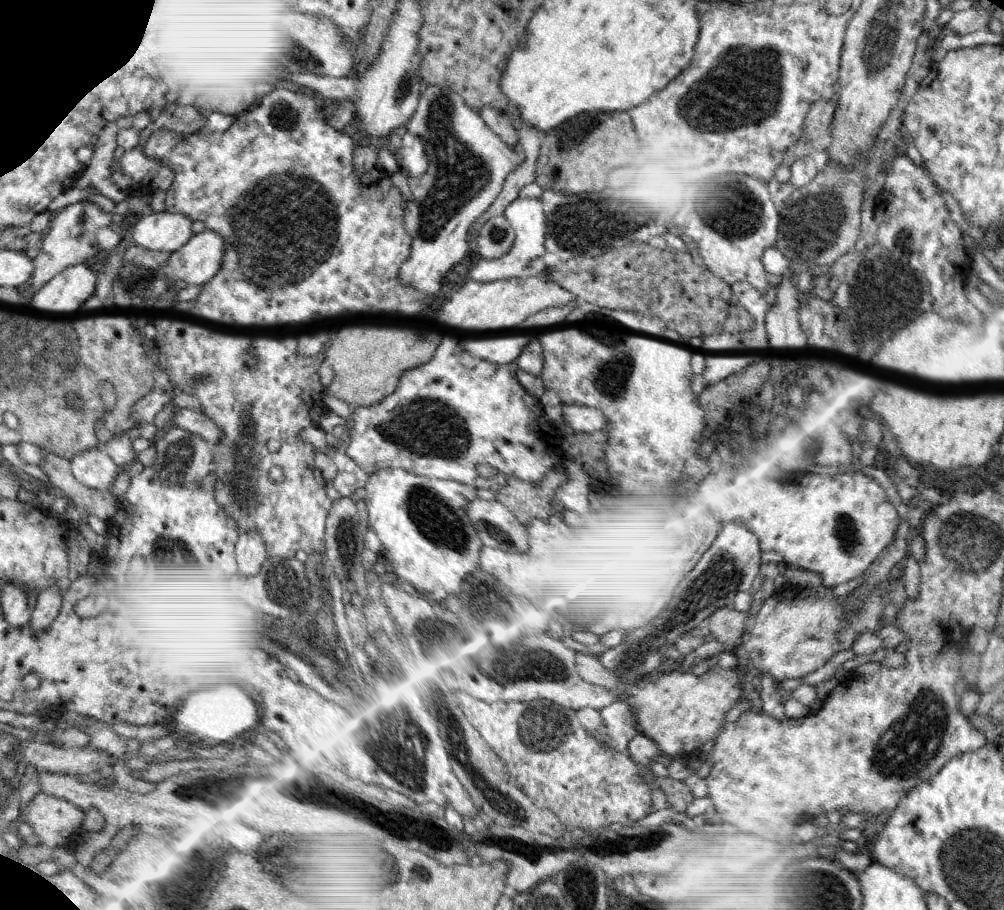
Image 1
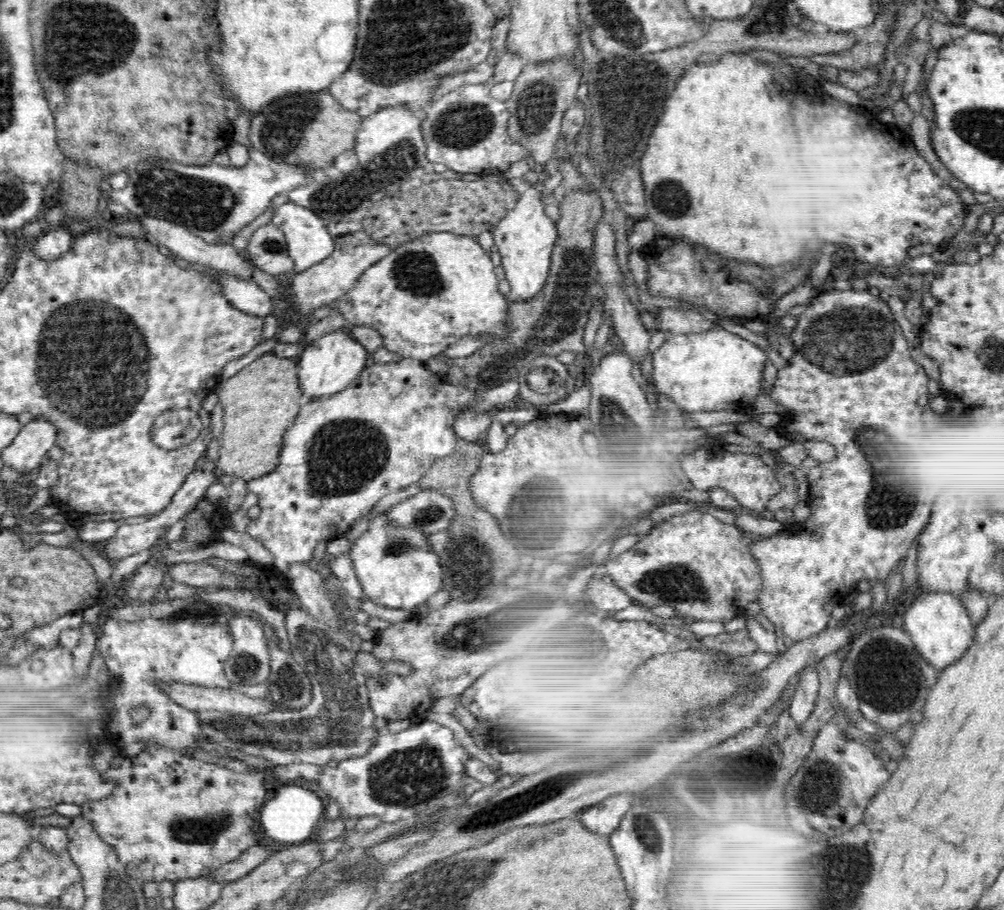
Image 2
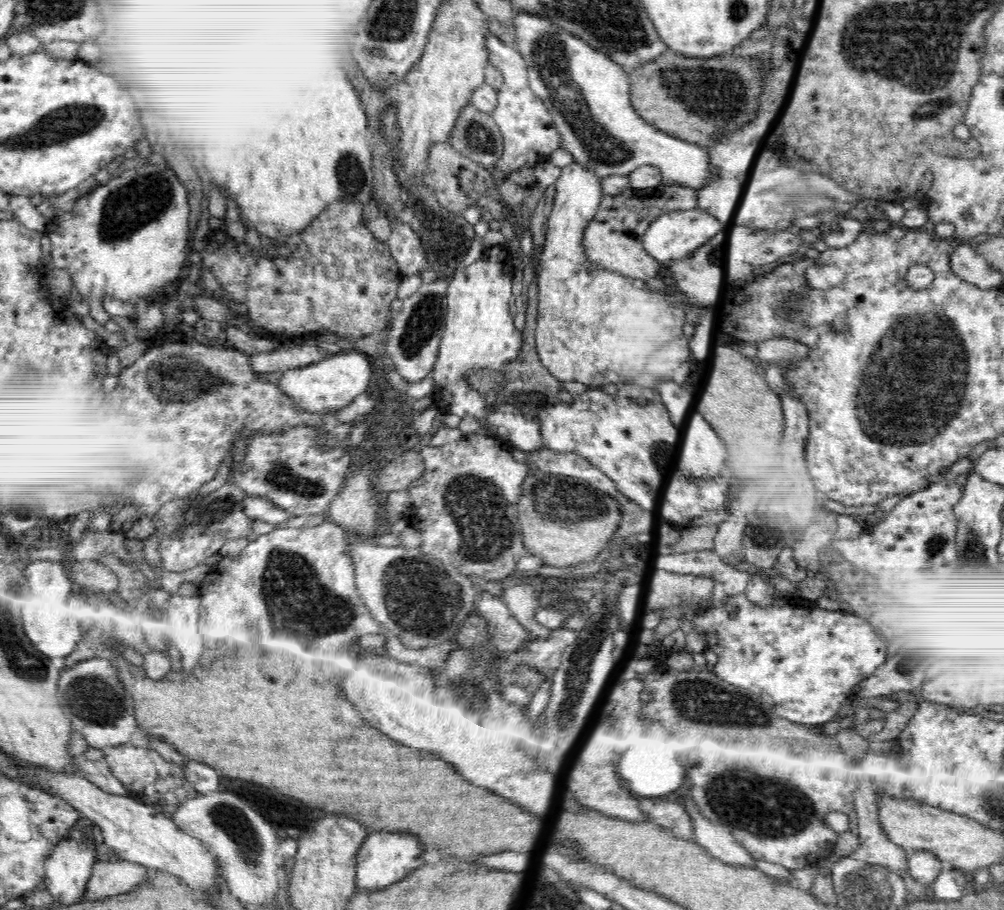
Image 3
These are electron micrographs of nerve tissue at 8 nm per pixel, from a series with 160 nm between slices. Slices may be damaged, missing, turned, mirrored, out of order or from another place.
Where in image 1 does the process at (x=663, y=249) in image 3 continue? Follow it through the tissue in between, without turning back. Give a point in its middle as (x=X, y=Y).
(x=525, y=259)

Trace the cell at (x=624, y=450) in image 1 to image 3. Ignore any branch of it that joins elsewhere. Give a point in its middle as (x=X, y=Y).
(x=588, y=326)

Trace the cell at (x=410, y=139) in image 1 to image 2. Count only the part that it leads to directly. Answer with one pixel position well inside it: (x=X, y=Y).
(x=224, y=257)

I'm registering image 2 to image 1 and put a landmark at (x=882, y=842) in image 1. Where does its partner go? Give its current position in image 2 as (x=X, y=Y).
(x=910, y=585)

